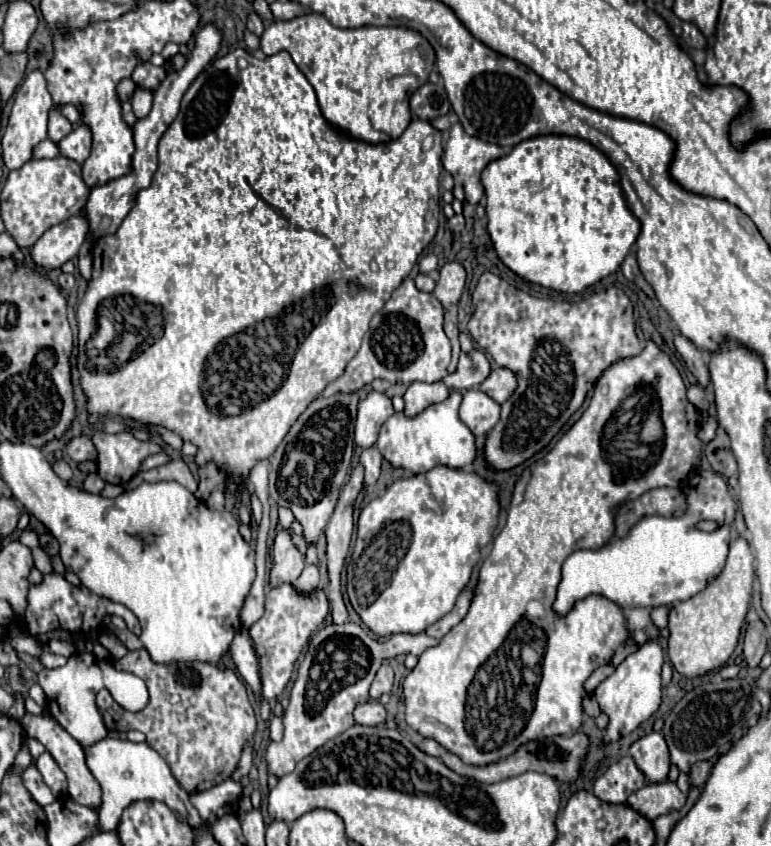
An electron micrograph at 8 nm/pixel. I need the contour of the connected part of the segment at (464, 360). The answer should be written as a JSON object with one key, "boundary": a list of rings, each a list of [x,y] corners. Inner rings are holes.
{"boundary":[[[474,349],[470,353],[460,353],[460,361],[458,361],[458,369],[444,377],[442,383],[446,383],[448,389],[476,389],[490,373],[490,361],[488,357]]]}

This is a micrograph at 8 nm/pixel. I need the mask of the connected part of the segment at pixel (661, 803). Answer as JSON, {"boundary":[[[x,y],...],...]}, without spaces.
{"boundary":[[[672,781],[648,783],[646,787],[634,791],[628,799],[628,805],[634,807],[640,815],[646,815],[646,819],[650,821],[654,821],[664,813],[682,809],[684,803],[686,803],[686,795]]]}

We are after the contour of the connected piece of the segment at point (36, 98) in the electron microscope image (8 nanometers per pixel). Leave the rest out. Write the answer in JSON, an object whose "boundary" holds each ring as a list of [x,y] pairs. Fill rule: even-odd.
{"boundary":[[[34,69],[16,91],[12,113],[8,117],[6,131],[2,135],[2,159],[8,169],[18,169],[26,161],[30,161],[34,145],[38,145],[40,141],[44,141],[48,137],[46,127],[48,127],[48,115],[50,115],[52,107],[54,107],[54,103],[52,103],[52,95],[46,87],[46,77],[40,69]]]}

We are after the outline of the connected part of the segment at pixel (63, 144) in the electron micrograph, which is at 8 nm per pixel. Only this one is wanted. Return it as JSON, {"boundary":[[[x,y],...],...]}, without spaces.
{"boundary":[[[78,125],[70,135],[66,135],[66,137],[58,143],[60,155],[82,165],[82,163],[88,159],[88,155],[90,155],[90,143],[92,143],[90,129],[84,127],[84,125]]]}

